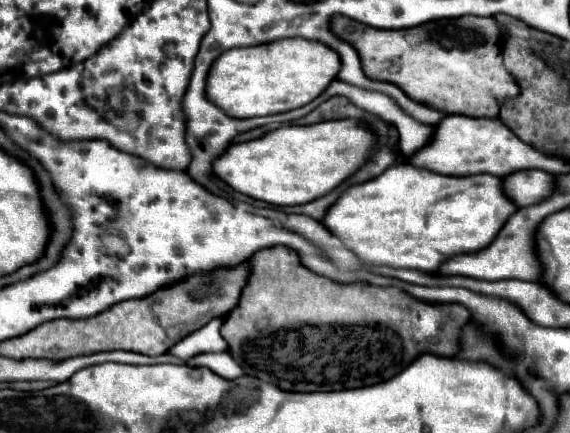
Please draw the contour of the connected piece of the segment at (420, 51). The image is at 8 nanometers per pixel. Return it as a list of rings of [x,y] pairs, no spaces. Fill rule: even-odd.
[[[335,16],[333,32],[359,50],[363,70],[373,80],[397,84],[411,100],[449,114],[497,118],[505,98],[517,96],[519,84],[507,72],[501,56],[501,28],[495,18],[461,16],[427,22],[403,30],[379,30],[345,16]]]

